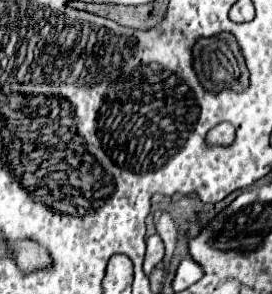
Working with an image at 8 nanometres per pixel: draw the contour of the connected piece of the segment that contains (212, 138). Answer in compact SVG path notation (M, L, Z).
M219 123L207 133L207 145L231 145L235 129L231 123Z

